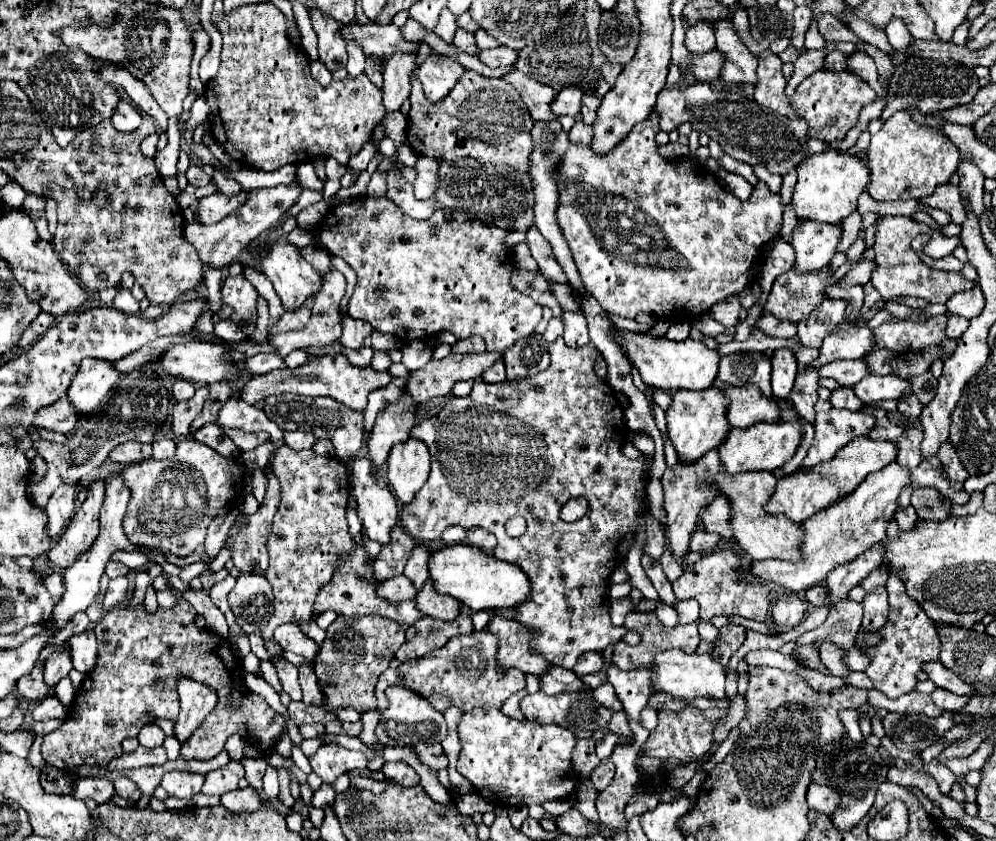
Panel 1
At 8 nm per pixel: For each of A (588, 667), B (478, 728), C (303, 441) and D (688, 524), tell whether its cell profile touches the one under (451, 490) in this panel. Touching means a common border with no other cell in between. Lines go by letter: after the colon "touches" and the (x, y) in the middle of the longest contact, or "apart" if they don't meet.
A: touches (582, 654)
B: apart
C: apart
D: touches (665, 534)

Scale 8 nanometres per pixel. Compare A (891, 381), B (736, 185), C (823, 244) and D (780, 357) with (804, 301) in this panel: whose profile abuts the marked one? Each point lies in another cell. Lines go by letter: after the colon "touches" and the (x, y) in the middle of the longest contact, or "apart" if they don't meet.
A: apart
B: apart
C: touches (808, 270)
D: apart

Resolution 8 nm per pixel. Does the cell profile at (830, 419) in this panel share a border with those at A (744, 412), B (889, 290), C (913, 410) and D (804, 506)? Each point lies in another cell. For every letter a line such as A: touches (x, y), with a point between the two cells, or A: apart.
A: apart
B: apart
C: apart
D: touches (835, 453)

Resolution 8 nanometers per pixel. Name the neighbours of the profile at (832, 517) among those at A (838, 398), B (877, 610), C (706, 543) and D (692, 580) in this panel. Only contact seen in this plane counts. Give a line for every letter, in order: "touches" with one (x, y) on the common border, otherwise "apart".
A: apart
B: apart
C: apart
D: touches (763, 581)

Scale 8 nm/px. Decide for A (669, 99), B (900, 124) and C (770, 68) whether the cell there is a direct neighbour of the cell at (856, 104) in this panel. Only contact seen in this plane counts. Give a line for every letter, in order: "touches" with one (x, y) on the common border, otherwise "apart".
A: touches (807, 122)
B: apart
C: touches (793, 106)

